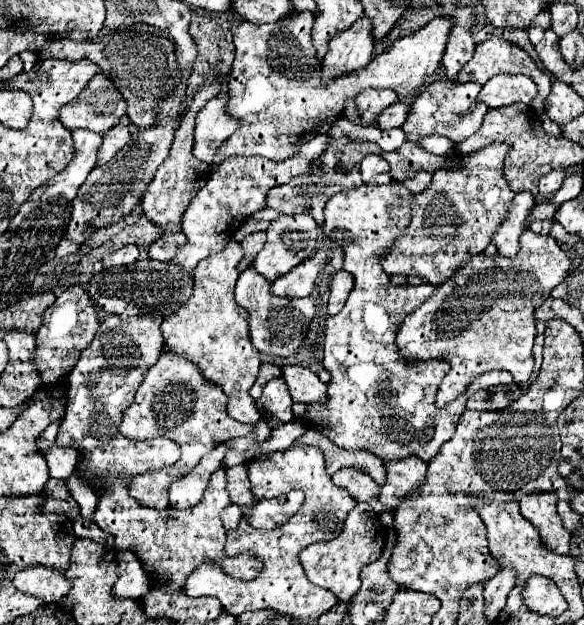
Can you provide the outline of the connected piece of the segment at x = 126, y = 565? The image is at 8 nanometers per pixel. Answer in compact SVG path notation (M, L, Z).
M122 551L116 553L118 563L118 581L112 587L116 599L142 599L148 593L146 573L134 553Z

